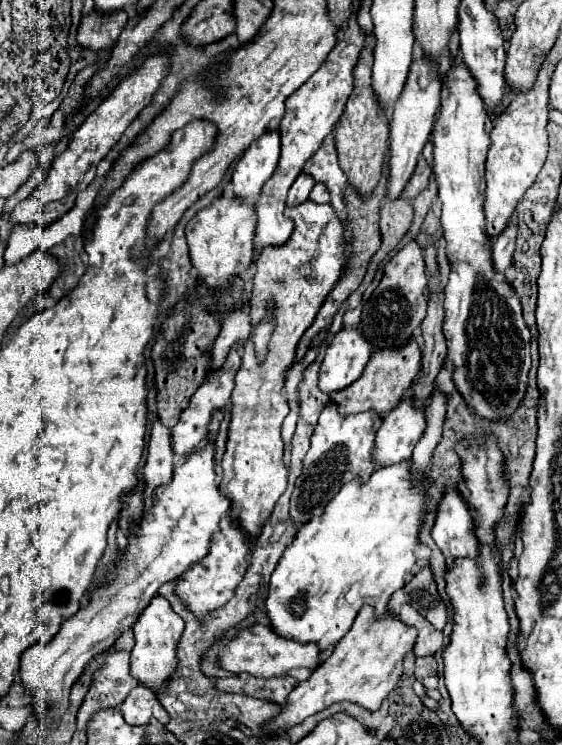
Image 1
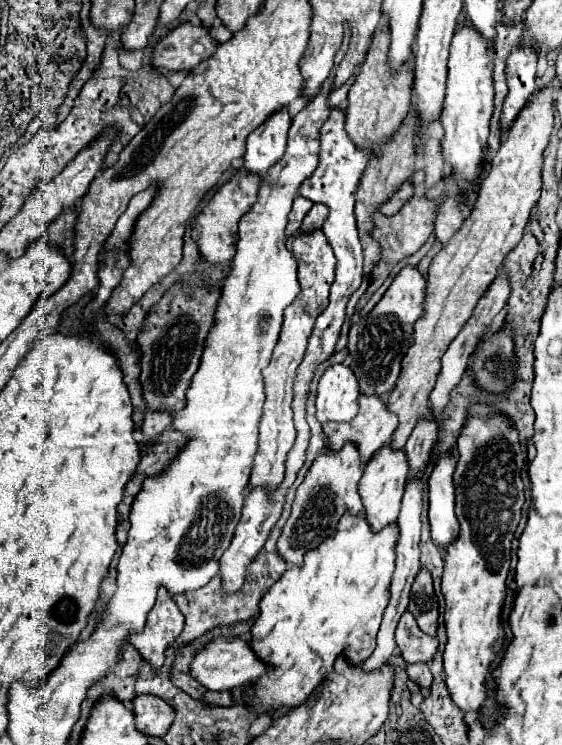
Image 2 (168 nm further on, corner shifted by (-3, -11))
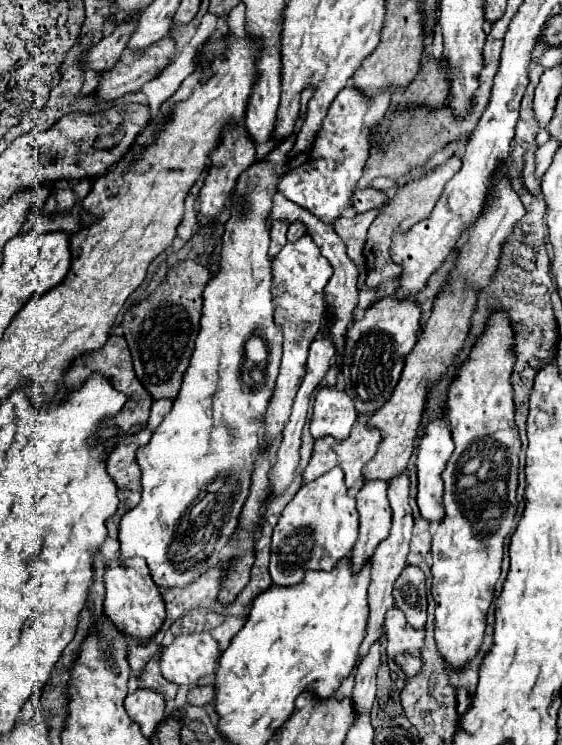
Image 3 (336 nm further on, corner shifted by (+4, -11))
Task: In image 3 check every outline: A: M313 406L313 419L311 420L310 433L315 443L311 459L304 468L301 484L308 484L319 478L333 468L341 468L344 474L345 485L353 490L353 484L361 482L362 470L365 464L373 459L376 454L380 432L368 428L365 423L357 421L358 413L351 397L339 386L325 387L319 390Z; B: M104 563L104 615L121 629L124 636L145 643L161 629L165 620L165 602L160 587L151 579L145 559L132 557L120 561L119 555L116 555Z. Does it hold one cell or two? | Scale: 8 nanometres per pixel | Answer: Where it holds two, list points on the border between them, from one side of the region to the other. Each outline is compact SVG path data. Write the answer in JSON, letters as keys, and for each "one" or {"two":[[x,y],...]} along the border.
{"A":{"two":[[356,420],[349,435],[344,439],[340,440],[327,435],[316,441]]},"B":"one"}

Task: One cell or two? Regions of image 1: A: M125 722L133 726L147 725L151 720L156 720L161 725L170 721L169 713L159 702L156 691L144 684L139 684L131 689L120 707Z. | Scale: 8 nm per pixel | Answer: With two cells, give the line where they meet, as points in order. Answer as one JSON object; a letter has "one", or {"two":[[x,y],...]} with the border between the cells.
{"A":"one"}

